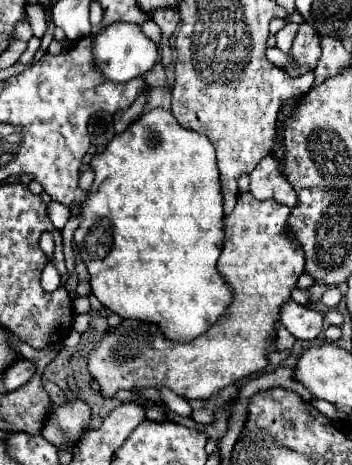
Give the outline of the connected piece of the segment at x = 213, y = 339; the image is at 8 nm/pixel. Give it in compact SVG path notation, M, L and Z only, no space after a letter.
M250 192L238 196L236 208L224 218L224 244L218 260L218 272L224 282L234 290L232 304L226 312L196 340L178 342L166 338L158 324L144 320L122 320L116 328L108 328L102 338L96 342L88 356L88 370L92 378L100 384L100 394L104 398L114 398L120 390L138 390L138 388L170 388L174 394L188 400L206 400L228 384L236 384L256 372L266 368L264 354L268 352L268 338L272 336L274 320L278 318L282 302L290 298L290 292L296 286L298 276L304 272L304 252L298 246L298 240L290 236L286 228L286 218L290 208L278 204L276 200L256 200Z

